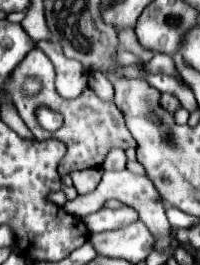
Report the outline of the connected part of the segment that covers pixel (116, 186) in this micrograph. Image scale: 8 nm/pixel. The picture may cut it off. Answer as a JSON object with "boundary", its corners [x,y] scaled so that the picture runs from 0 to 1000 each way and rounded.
{"boundary":[[[610,638],[610,645],[520,645],[500,698],[490,698],[460,728],[440,728],[440,736],[420,736],[420,743],[390,736],[370,758],[340,758],[340,766],[320,774],[320,789],[330,789],[350,811],[410,826],[410,819],[430,819],[430,811],[490,796],[540,751],[590,751],[590,758],[610,758],[620,774],[640,774],[640,781],[660,781],[660,789],[690,796],[695,826],[790,894],[780,940],[820,940],[820,932],[850,925],[850,894],[840,894],[840,887],[850,887],[850,842],[840,842],[840,826],[830,826],[820,758],[810,758],[810,736],[790,728],[790,713],[770,713],[770,691],[740,675],[740,660],[680,660],[680,653],[640,645],[640,638]]]}

